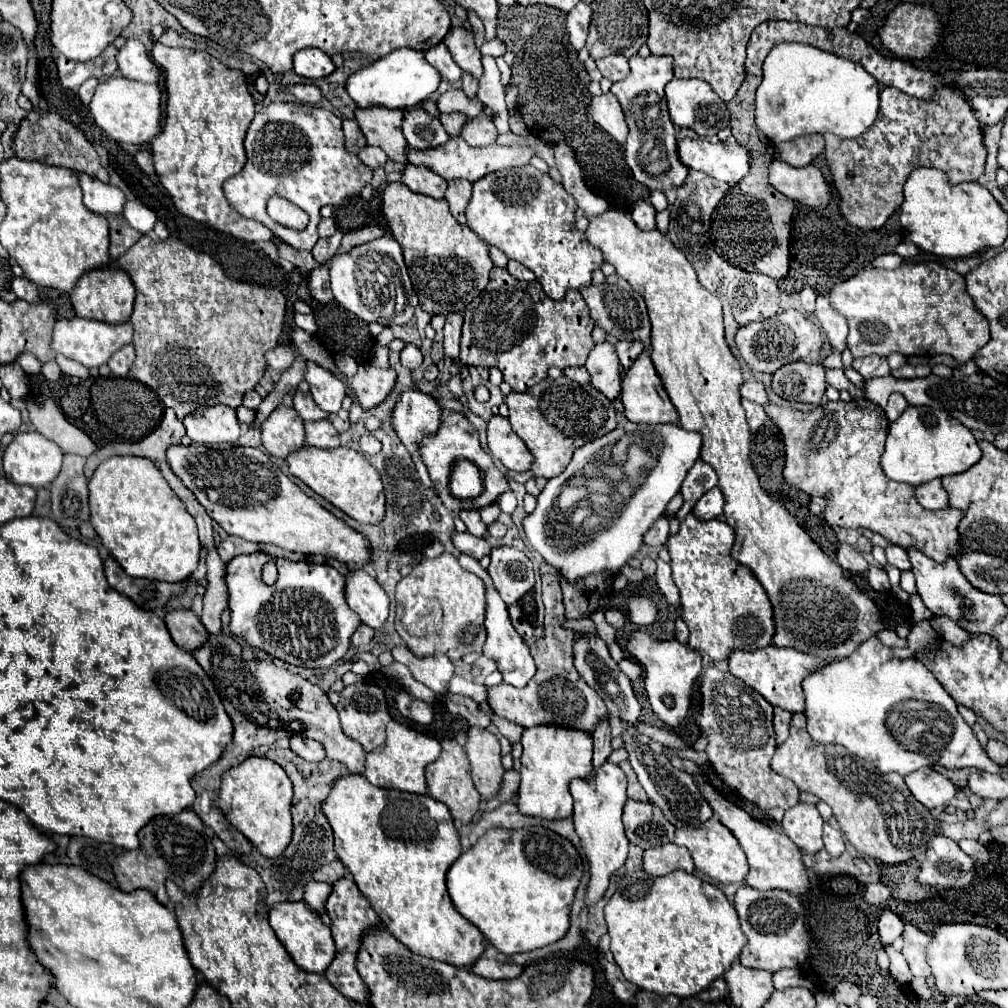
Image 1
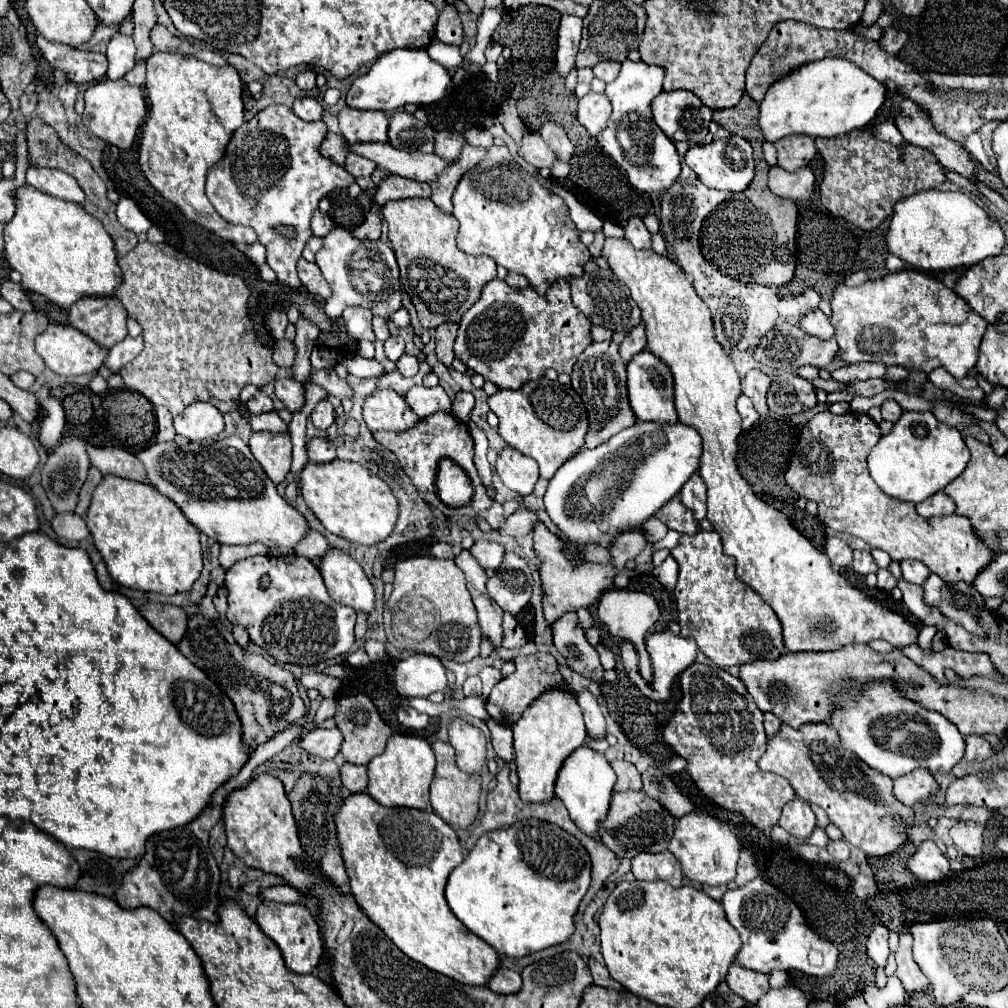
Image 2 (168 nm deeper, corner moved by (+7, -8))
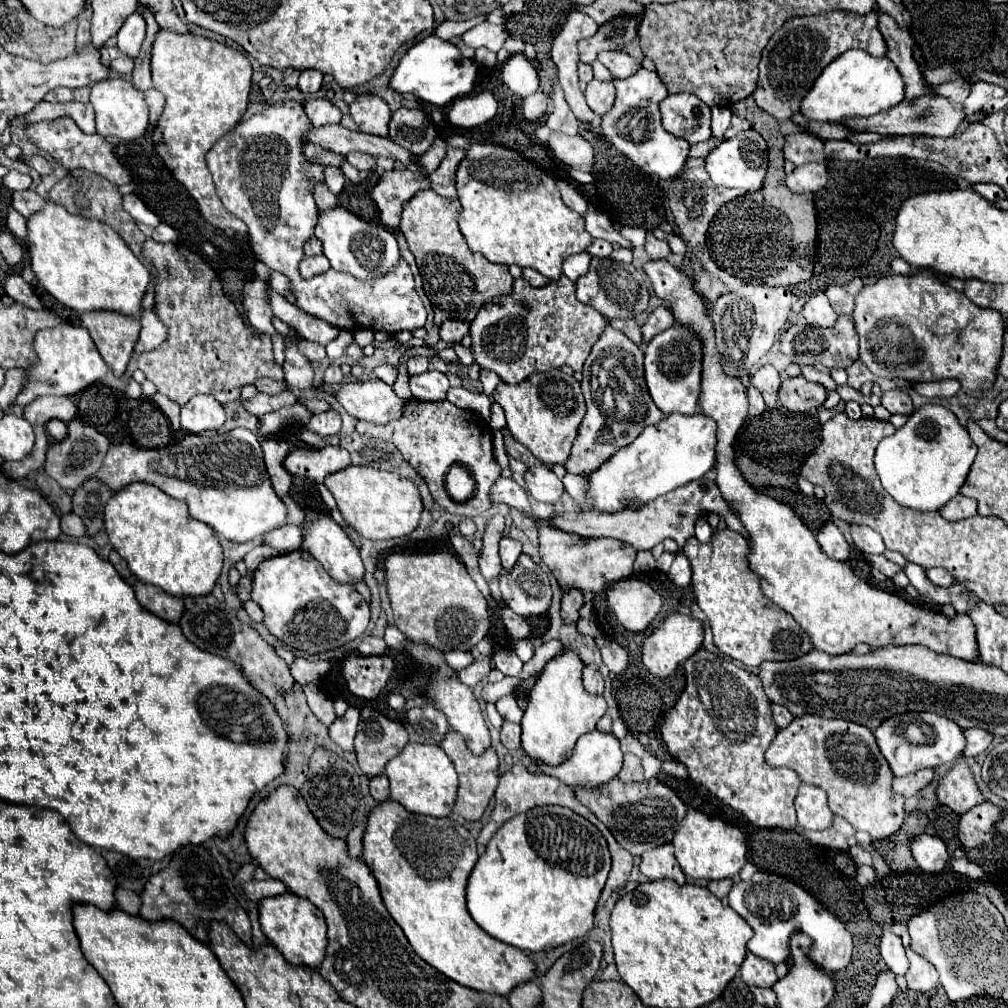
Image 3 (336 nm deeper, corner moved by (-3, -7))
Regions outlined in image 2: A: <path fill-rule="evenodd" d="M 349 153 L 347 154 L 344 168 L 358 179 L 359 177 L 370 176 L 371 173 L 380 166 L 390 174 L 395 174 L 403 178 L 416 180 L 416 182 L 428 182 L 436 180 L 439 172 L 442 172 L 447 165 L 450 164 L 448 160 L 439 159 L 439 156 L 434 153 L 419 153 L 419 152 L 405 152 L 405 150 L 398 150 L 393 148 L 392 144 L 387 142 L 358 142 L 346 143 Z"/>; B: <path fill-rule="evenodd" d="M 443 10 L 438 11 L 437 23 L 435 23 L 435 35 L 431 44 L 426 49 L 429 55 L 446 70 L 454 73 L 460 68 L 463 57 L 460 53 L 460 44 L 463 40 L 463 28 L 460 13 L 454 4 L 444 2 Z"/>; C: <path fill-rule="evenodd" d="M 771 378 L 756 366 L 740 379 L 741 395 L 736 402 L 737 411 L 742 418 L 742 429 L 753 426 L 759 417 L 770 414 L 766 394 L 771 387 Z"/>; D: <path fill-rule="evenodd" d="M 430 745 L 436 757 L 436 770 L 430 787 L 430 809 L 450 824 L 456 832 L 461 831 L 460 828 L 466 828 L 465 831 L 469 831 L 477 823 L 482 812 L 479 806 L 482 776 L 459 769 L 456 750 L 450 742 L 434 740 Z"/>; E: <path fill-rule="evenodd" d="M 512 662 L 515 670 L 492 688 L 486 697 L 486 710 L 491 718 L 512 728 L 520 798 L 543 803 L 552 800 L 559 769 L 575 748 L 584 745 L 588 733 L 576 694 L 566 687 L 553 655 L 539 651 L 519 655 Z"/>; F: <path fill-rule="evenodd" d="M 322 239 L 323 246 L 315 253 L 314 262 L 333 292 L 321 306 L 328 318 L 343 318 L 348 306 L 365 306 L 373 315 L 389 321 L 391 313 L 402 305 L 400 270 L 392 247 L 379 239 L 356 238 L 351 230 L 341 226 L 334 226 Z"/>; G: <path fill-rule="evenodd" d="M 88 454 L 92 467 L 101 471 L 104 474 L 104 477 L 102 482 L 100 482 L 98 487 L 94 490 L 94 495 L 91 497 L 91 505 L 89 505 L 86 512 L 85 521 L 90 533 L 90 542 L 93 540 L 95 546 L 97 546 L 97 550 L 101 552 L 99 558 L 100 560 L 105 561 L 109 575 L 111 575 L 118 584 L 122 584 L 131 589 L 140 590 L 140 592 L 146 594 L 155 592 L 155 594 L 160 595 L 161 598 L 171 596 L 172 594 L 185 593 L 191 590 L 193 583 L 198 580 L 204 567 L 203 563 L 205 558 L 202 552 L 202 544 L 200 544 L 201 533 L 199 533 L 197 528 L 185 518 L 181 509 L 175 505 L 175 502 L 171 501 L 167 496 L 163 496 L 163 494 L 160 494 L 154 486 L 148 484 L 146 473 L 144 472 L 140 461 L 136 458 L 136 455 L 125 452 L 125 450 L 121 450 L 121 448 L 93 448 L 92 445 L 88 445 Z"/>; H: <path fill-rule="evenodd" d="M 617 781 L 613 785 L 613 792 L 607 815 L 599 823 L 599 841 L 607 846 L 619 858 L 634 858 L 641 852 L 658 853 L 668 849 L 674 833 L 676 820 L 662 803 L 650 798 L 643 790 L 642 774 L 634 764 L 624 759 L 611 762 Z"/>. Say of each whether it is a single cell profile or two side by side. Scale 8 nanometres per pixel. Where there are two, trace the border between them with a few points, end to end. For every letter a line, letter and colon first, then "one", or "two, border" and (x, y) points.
A: two, border (349, 151), (359, 153), (371, 159), (377, 165)
B: two, border (434, 37), (436, 36), (445, 43), (452, 43), (459, 47)
C: two, border (742, 393), (751, 401), (754, 409), (760, 416)
D: one
E: two, border (565, 686), (561, 684), (552, 686), (541, 695), (538, 695), (510, 727)
F: one
G: two, border (104, 475), (113, 473), (127, 479), (135, 479), (147, 483)
H: two, border (642, 789), (628, 789), (614, 791)

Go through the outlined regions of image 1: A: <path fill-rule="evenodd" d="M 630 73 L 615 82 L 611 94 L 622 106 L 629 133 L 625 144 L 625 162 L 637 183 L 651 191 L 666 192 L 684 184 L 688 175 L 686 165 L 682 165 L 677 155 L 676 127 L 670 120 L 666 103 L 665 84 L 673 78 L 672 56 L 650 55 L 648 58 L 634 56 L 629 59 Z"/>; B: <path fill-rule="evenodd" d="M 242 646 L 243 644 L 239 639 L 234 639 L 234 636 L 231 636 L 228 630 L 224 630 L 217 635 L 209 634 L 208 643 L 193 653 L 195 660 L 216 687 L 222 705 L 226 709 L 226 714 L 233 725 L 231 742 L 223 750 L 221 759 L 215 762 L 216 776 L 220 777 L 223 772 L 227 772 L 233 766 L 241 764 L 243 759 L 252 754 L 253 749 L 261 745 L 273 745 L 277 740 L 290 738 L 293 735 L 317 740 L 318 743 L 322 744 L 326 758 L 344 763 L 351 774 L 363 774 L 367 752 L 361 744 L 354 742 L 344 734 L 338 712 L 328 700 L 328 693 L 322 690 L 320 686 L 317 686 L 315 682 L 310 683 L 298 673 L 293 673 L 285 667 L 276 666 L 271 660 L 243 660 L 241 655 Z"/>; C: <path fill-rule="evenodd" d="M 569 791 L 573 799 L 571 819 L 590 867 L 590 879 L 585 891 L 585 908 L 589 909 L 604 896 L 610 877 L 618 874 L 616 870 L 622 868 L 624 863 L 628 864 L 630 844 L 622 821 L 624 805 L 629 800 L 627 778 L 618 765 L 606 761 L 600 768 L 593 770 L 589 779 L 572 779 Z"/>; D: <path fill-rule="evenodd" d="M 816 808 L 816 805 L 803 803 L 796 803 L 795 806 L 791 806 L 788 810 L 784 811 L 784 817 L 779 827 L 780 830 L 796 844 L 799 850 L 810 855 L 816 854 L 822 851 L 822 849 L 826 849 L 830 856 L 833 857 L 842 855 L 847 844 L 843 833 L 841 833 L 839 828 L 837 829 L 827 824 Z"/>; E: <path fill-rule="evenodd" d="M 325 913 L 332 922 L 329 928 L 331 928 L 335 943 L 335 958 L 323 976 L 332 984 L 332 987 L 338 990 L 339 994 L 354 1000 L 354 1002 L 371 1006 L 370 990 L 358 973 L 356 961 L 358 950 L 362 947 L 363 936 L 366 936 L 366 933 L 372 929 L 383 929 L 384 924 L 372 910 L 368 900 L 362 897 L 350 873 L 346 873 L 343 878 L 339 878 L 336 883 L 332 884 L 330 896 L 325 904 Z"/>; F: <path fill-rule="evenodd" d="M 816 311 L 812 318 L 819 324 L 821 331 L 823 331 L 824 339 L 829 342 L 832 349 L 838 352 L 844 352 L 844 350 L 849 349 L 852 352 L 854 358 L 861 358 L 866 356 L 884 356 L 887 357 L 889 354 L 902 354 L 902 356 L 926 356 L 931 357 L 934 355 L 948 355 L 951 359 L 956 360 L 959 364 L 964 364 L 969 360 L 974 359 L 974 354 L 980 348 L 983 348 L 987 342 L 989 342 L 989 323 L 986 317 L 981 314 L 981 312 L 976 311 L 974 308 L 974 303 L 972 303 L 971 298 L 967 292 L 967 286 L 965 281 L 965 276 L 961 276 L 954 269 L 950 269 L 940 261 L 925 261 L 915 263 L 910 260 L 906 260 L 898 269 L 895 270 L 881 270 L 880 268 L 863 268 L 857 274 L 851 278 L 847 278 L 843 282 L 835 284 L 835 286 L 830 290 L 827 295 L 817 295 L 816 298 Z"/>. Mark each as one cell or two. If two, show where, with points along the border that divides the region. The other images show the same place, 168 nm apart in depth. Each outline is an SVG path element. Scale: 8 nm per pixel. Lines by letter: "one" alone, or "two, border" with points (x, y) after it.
A: one
B: one
C: one
D: two, border (825, 823), (822, 825), (824, 848)
E: one
F: two, border (827, 295), (830, 306), (846, 321), (848, 327), (846, 337), (847, 348)

